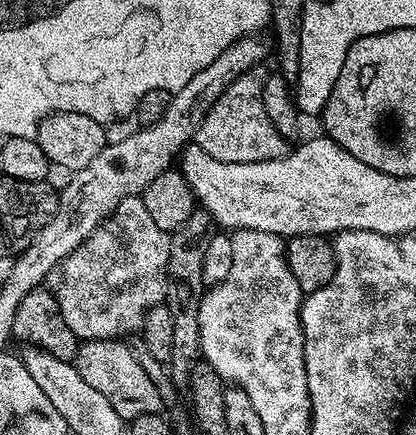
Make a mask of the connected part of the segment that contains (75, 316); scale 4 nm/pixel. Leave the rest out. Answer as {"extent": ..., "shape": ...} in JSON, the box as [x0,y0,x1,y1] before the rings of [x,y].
{"extent":[46,196,171,342],"shape":[[[142,196],[125,198],[111,211],[103,223],[73,250],[48,274],[46,287],[51,289],[57,306],[61,306],[61,318],[80,342],[84,340],[114,340],[127,338],[130,332],[138,333],[143,327],[145,314],[153,306],[164,303],[167,298],[167,267],[169,266],[169,246],[171,237],[153,223],[149,209]]]}

